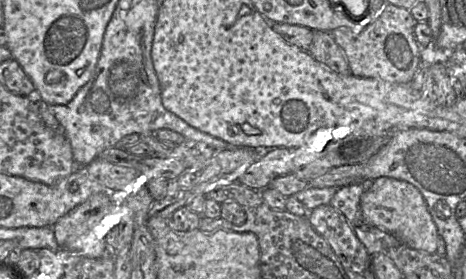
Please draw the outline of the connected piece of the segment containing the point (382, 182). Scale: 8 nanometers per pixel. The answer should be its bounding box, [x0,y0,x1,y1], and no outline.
[360,176,439,253]

